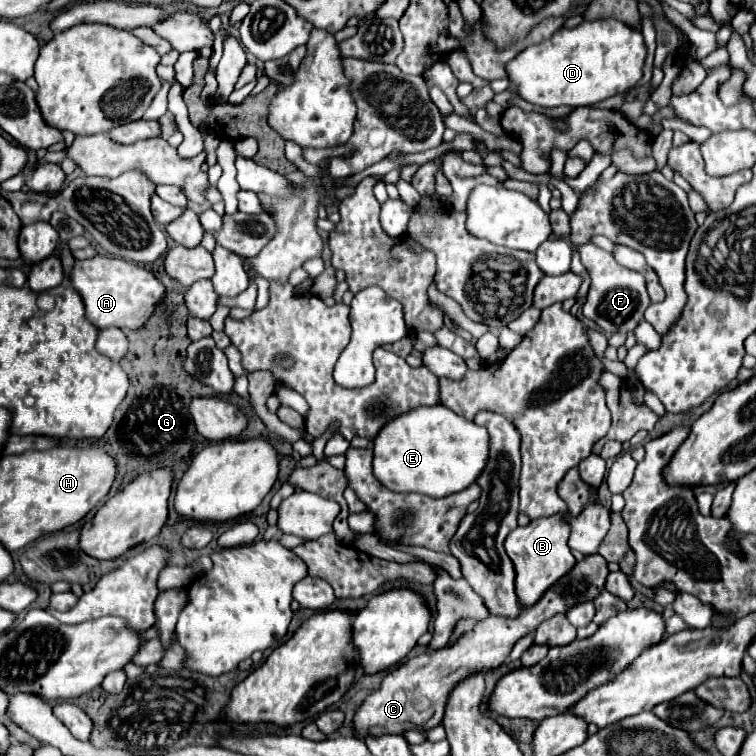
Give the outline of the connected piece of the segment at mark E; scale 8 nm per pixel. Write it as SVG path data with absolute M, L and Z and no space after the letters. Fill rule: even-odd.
M436 404L434 408L414 408L414 412L404 412L398 420L390 420L382 432L374 438L374 460L372 470L380 484L394 492L420 492L432 498L444 498L454 492L460 492L474 484L488 460L488 432L486 428L470 422L450 408Z

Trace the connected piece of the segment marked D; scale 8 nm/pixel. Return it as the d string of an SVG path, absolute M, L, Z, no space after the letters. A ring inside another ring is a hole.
M604 18L594 22L584 20L576 28L560 28L558 32L554 32L554 36L542 40L542 44L526 46L514 60L506 64L506 74L508 74L508 82L516 88L520 98L524 98L530 104L546 106L546 108L566 104L578 108L578 106L590 106L602 102L610 96L630 90L642 78L644 58L646 58L646 46L640 32L626 28L624 22L614 18L608 20Z

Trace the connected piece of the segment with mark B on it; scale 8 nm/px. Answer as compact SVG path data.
M564 516L536 518L530 520L528 526L518 526L508 534L504 546L516 568L516 594L524 606L536 604L536 600L540 600L540 596L554 584L554 580L570 572L570 568L576 564L576 558L568 548L568 536L570 522Z

